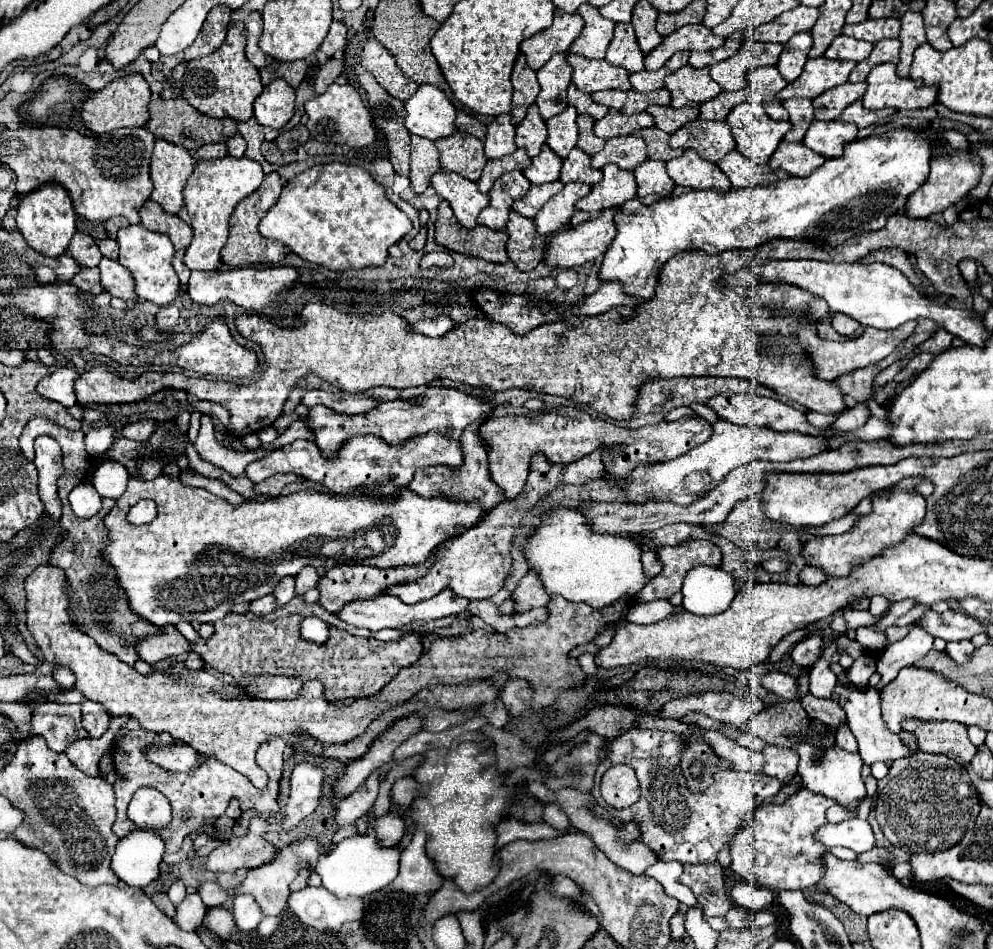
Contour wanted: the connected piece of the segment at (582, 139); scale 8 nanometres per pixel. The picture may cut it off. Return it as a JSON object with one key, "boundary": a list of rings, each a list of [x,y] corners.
{"boundary":[[[581,114],[577,118],[577,126],[579,126],[579,142],[577,142],[577,148],[581,148],[583,152],[587,152],[589,156],[601,152],[601,148],[605,146],[605,140],[595,136],[593,122],[595,120],[589,114]]]}

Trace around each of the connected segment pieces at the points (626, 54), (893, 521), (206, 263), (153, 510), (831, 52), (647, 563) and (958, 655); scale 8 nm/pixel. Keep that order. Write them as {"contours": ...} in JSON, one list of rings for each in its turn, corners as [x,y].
{"contours":[[[[621,22],[615,24],[615,36],[613,36],[613,40],[607,48],[605,60],[615,64],[615,66],[621,66],[629,72],[645,70],[643,52],[637,44],[635,30],[633,30],[631,24],[621,24]]],[[[911,476],[901,480],[899,484],[877,490],[871,494],[873,512],[863,516],[849,532],[839,536],[817,536],[803,544],[803,556],[809,566],[819,566],[831,576],[847,576],[855,566],[861,566],[881,554],[881,550],[895,548],[907,536],[913,534],[913,528],[919,526],[925,518],[925,498],[913,488],[921,482],[927,482],[925,476]]],[[[225,156],[219,160],[201,160],[197,162],[193,174],[187,180],[185,188],[185,208],[191,216],[193,240],[185,252],[183,262],[191,270],[215,270],[221,262],[221,248],[227,242],[227,224],[235,206],[249,194],[253,194],[263,182],[263,168],[259,162],[249,158]]],[[[139,500],[127,514],[127,522],[141,526],[141,524],[149,524],[157,518],[157,504],[153,500]]],[[[845,34],[837,36],[831,46],[827,48],[825,56],[831,60],[853,60],[853,62],[861,62],[865,60],[873,50],[873,44],[857,40],[857,38],[849,38]]],[[[651,550],[643,552],[641,562],[643,562],[643,572],[645,572],[645,576],[649,576],[649,580],[655,578],[661,572],[661,562],[657,560],[657,554],[655,552],[651,552]]],[[[961,640],[961,642],[947,642],[947,654],[951,656],[951,660],[959,666],[967,664],[971,660],[971,654],[973,654],[973,644],[971,640]]]]}

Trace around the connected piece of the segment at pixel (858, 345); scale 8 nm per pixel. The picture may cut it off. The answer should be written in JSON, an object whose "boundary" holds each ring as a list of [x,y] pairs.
{"boundary":[[[907,322],[907,324],[901,324],[899,328],[895,330],[875,330],[875,328],[865,328],[863,334],[855,340],[849,340],[849,342],[829,342],[829,340],[823,340],[817,336],[817,332],[807,324],[799,330],[799,340],[801,344],[807,348],[807,352],[813,356],[815,360],[815,370],[819,372],[819,376],[823,380],[835,380],[839,378],[841,374],[847,374],[847,372],[853,372],[855,368],[863,368],[867,364],[873,364],[873,362],[879,362],[883,360],[885,356],[889,356],[897,344],[901,344],[905,338],[909,338],[915,330],[915,322]]]}

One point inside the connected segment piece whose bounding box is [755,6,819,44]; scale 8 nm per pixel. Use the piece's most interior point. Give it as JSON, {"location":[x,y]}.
{"location":[801,18]}

